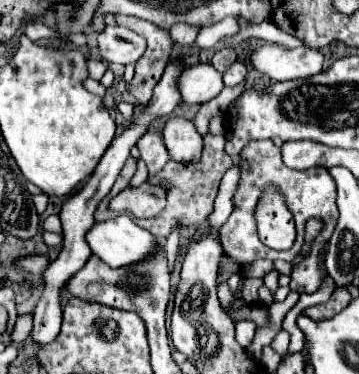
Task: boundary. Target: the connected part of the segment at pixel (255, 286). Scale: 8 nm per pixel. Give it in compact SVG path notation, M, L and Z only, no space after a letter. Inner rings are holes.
M244 279L244 283L242 283L242 291L240 291L240 295L242 295L242 299L246 301L246 303L256 303L258 301L258 289L260 289L260 285L262 285L264 281L260 281L260 279Z

